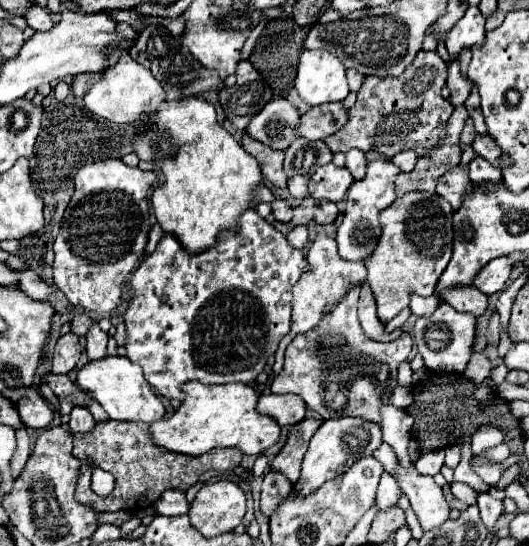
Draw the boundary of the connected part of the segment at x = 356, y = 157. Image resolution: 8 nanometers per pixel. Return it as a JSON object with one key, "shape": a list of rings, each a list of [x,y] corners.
{"shape":[[[349,150],[345,166],[351,170],[351,174],[353,174],[355,180],[363,180],[365,178],[365,166],[367,166],[365,152],[361,152],[361,150]]]}

